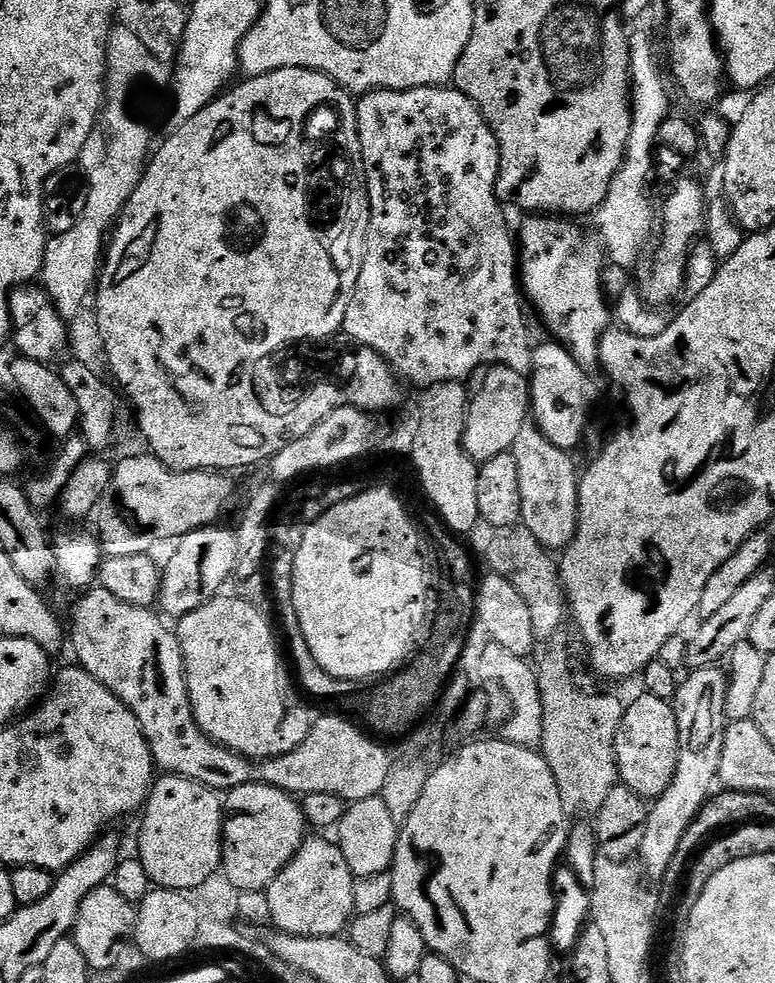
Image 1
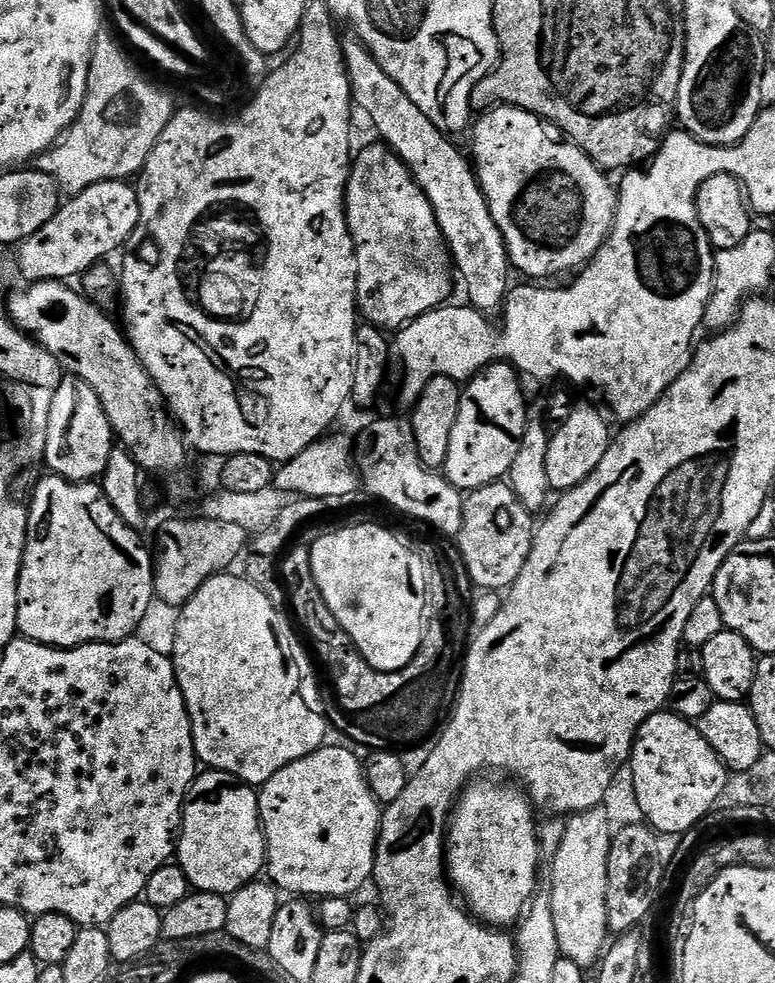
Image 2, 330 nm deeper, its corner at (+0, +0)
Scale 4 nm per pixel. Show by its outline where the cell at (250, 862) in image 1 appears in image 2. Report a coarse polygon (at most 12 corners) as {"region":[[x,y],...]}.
{"region":[[353,749],[259,789],[266,876],[296,898],[372,880],[382,805]]}

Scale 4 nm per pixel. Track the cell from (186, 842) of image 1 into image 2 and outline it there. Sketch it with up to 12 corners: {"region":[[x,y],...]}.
{"region":[[201,771],[178,863],[228,898],[265,871],[257,789]]}

